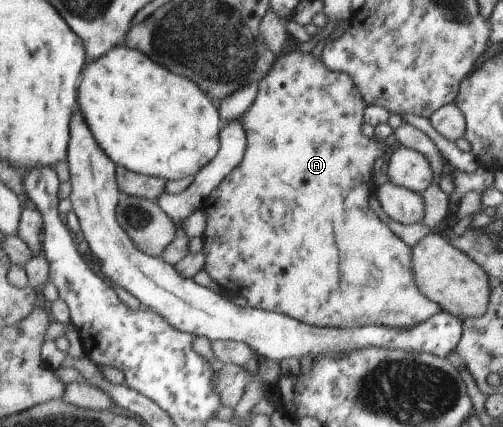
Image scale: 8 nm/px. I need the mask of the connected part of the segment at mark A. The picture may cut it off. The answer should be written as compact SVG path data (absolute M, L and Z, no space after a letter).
M296 49L289 53L279 55L272 66L271 71L262 82L259 83L259 92L251 108L243 115L242 120L247 131L247 150L242 163L222 180L216 191L212 192L202 203L201 212L203 216L207 214L207 225L203 229L204 253L207 257L207 267L210 273L216 271L218 263L224 263L224 267L232 265L234 261L238 263L240 259L250 265L250 253L258 253L264 245L272 243L272 259L268 259L268 265L272 265L272 273L268 275L248 275L248 265L246 273L242 275L242 285L240 287L226 287L236 293L240 293L247 299L248 305L258 307L263 310L273 311L296 318L301 322L318 327L354 327L354 325L364 325L364 323L376 323L379 326L389 328L408 329L418 326L419 323L436 315L440 310L437 303L425 297L415 283L415 276L411 268L411 247L408 246L397 236L386 224L375 214L374 205L370 205L368 199L368 189L370 189L370 173L374 167L376 159L382 159L386 144L380 140L372 141L372 138L364 137L360 131L362 125L362 111L368 107L367 103L361 98L359 88L355 86L352 76L341 71L332 71L324 63L324 60L314 57L309 50Z

